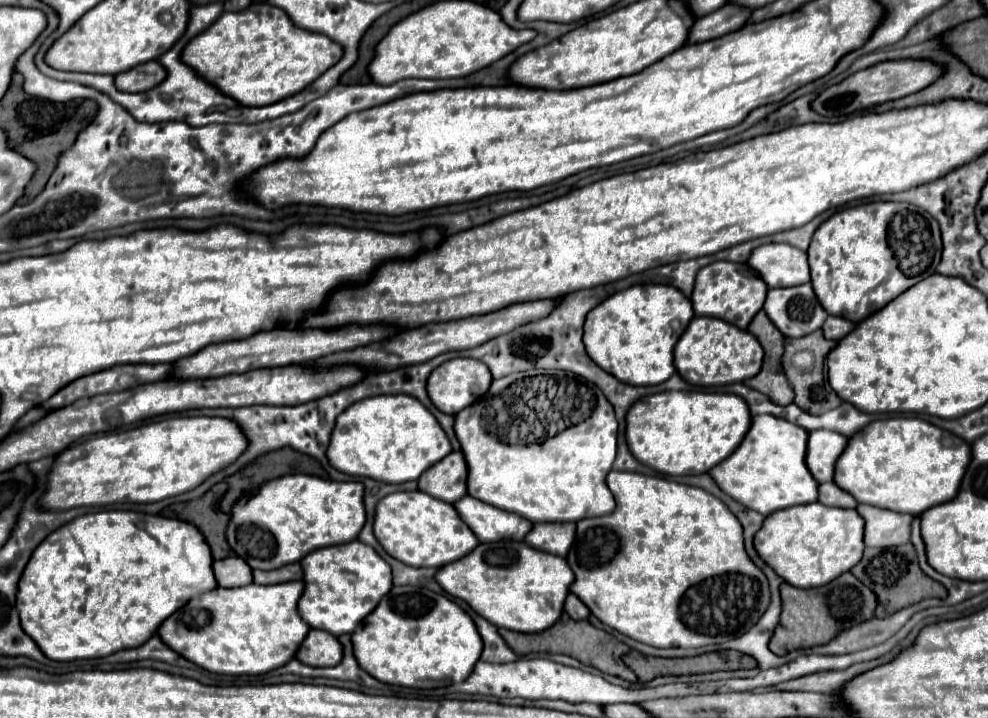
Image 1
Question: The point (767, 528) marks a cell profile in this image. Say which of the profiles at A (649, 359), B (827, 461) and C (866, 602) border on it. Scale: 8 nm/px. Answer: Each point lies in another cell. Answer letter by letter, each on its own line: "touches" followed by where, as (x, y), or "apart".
A: apart
B: apart
C: touches (814, 587)

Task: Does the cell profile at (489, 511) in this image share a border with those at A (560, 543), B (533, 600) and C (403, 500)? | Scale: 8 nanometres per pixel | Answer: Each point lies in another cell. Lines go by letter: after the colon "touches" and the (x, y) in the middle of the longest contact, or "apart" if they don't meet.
A: touches (527, 532)
B: touches (502, 540)
C: touches (465, 523)

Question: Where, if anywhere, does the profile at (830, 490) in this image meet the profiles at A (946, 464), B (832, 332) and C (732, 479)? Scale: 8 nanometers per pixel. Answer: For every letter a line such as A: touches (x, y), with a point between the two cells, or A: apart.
A: touches (845, 491)
B: apart
C: touches (817, 491)

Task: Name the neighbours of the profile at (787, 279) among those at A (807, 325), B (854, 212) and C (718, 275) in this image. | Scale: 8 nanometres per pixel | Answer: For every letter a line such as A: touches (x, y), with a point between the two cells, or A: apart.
A: touches (788, 287)
B: touches (809, 272)
C: touches (758, 275)

